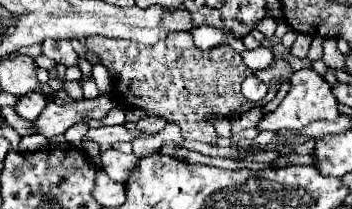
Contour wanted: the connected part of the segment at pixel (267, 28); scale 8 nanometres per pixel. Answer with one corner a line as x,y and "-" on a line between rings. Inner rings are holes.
266,18
266,20
260,20
260,22
258,22
256,30
260,30
262,34
266,34
266,40
262,42
264,46
270,46
270,38
272,38
272,34
274,34
277,24
278,22
274,20
274,18

